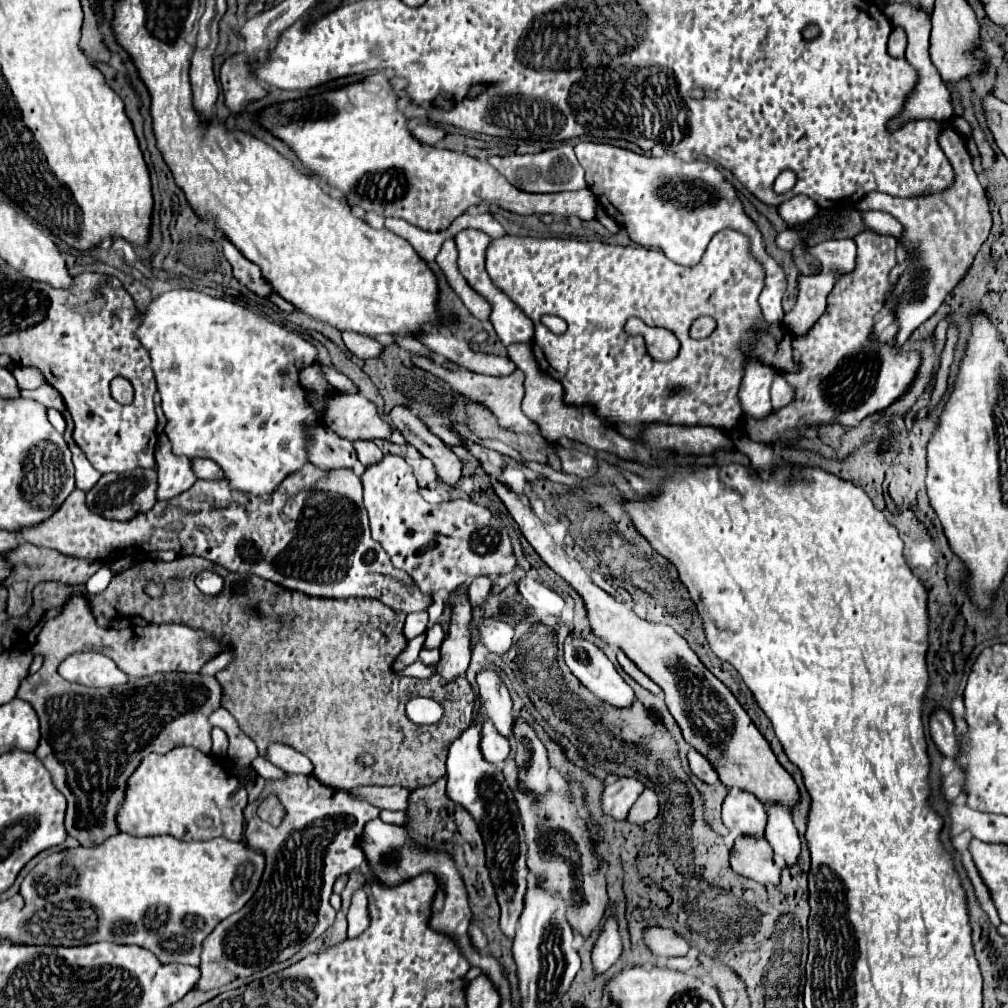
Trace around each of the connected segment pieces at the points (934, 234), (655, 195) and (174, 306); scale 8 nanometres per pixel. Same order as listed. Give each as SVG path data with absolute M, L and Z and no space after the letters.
M948 122L940 124L938 138L944 154L956 168L956 184L952 186L952 190L928 198L894 198L872 191L857 204L859 211L875 210L892 214L904 226L904 250L908 254L912 250L914 272L904 272L904 304L898 304L898 332L894 338L896 348L900 348L910 338L910 334L940 308L948 292L964 278L992 226L988 194L972 168L972 158L962 138Z
M594 142L576 144L576 158L578 158L580 166L586 170L588 188L596 194L596 198L602 204L602 208L606 210L606 214L610 218L618 220L618 224L628 232L628 236L634 242L638 242L640 246L662 248L662 252L676 264L688 264L688 266L698 264L710 238L724 228L732 228L732 230L748 236L752 242L752 258L756 258L762 264L764 274L766 274L764 288L762 288L762 294L758 298L758 304L762 310L762 320L768 326L782 322L784 312L782 312L780 300L782 300L784 290L786 290L786 276L784 276L782 268L766 254L762 234L758 232L756 224L744 214L742 202L738 200L732 184L726 182L724 176L714 166L710 166L706 162L680 162L680 160L674 160L670 156L648 158L648 156L640 156L640 154L634 154L634 152L618 148L618 146L594 144Z
M170 290L170 292L156 296L142 310L140 324L138 324L138 340L150 354L152 372L156 378L158 394L162 398L162 410L168 420L164 432L172 444L172 452L176 456L214 460L220 466L220 470L224 472L224 478L228 480L232 490L240 490L240 492L246 492L252 496L272 494L282 484L282 480L286 476L294 474L296 470L300 470L308 462L308 444L310 444L308 430L322 422L322 414L324 414L330 398L338 392L324 376L324 366L318 358L318 350L310 342L306 342L300 334L284 328L283 325L274 323L249 308L242 308L234 302L228 302L222 298L212 298L212 296L194 292L194 290Z

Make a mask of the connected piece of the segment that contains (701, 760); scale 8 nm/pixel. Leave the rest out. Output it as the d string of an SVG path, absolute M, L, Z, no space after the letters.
M690 748L688 754L686 754L686 758L688 758L688 764L690 764L692 774L698 776L702 782L706 782L706 784L716 784L718 782L714 768L710 766L710 762L702 754L698 754L696 750Z

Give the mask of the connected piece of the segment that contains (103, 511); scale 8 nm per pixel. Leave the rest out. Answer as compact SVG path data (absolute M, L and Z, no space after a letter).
M132 470L124 474L104 474L92 490L86 492L86 506L90 512L118 522L128 522L136 514L150 512L156 504L156 470Z

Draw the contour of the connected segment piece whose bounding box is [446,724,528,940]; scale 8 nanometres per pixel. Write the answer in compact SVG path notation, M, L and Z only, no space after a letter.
M472 724L452 746L448 752L448 784L446 796L460 804L478 824L482 842L486 848L486 868L490 870L490 880L496 888L496 900L500 900L500 930L506 938L514 940L518 918L524 910L524 894L526 894L526 842L522 832L522 820L518 816L518 806L512 796L512 790L504 782L502 772L484 762L480 754L480 732L478 724Z

